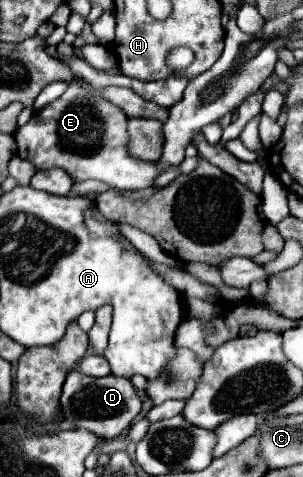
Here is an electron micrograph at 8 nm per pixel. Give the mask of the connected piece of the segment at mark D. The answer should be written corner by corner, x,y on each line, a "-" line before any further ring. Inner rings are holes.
72,369
66,377
62,391
62,417
72,419
80,429
88,429
102,439
114,439
124,433
126,427
138,417
142,409
142,401
136,395
134,385
126,377
106,375
106,377
90,377
76,369

